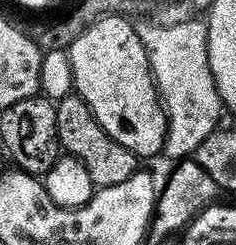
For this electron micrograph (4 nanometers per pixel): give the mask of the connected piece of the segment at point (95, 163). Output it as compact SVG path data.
M74 94L61 97L55 109L57 110L57 138L60 149L66 155L82 162L85 170L89 170L89 178L96 188L117 186L117 182L125 182L125 178L129 178L140 167L140 157L125 150L121 142L113 142L113 138L109 138L109 134L101 130L97 118L93 118L89 106L85 106L81 97Z

